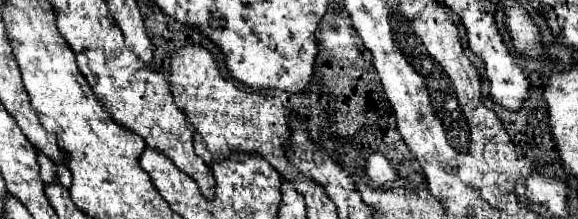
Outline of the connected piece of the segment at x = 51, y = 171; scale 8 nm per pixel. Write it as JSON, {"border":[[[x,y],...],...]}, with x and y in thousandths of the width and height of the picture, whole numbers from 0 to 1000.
{"border":[[[67,694],[67,758],[71,758],[71,813],[74,813],[78,840],[99,831],[99,758],[95,758],[95,740],[88,740],[71,694]]]}

